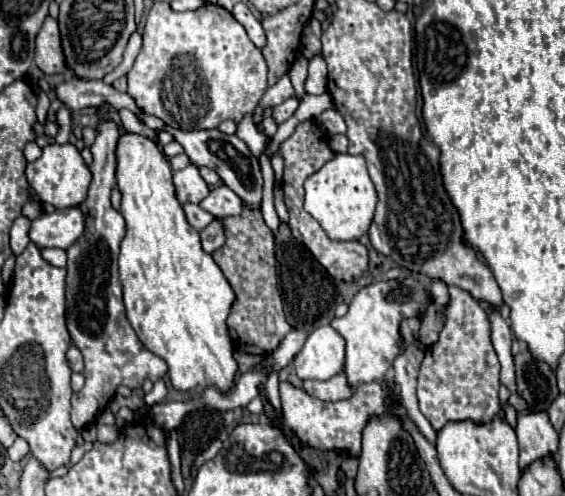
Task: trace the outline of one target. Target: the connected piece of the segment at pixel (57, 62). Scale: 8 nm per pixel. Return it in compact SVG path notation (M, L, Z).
M46 18L42 30L36 36L36 66L44 74L66 74L66 58L62 52L62 40L58 32L58 22L54 18Z

